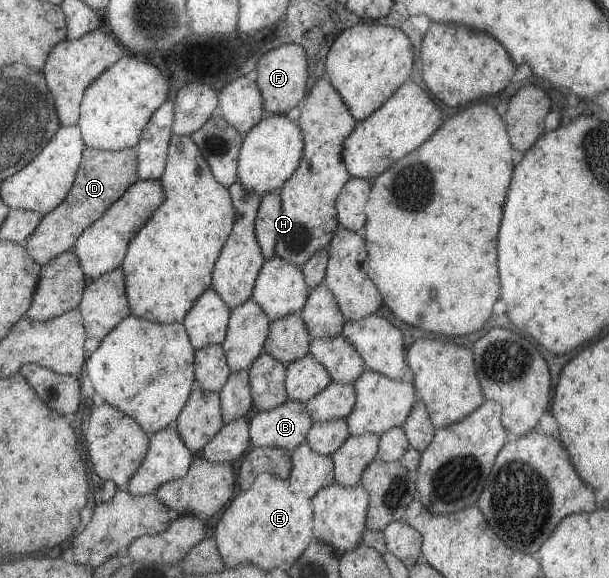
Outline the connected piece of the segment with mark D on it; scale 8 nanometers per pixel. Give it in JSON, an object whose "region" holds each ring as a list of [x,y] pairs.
{"region":[[[86,147],[73,183],[61,203],[46,213],[26,239],[23,245],[35,263],[43,265],[56,255],[71,250],[82,231],[89,227],[103,212],[121,197],[132,183],[139,180],[137,175],[137,156],[134,148],[122,150],[98,150]]]}

